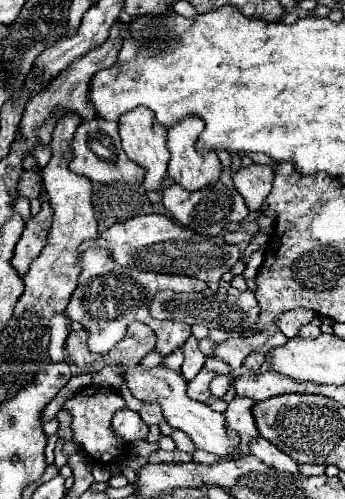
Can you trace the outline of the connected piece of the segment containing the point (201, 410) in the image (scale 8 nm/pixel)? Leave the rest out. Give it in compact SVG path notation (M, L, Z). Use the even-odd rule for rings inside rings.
M141 363L137 365L119 365L123 369L123 381L127 383L129 391L133 393L133 397L141 399L141 401L151 401L151 403L157 403L167 419L167 423L173 427L173 429L181 429L185 431L197 449L203 449L203 451L209 451L209 453L215 453L219 457L227 457L229 453L233 453L239 445L239 437L235 433L227 433L225 429L225 417L217 411L213 411L209 405L205 403L199 403L199 401L193 401L187 397L187 381L183 379L183 375L175 369L169 369L165 365L157 365L157 367L143 367Z

